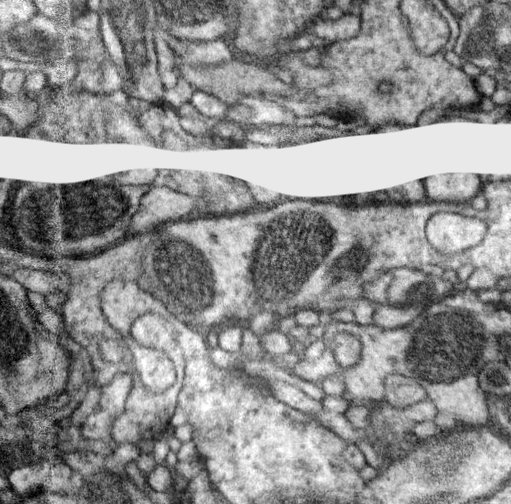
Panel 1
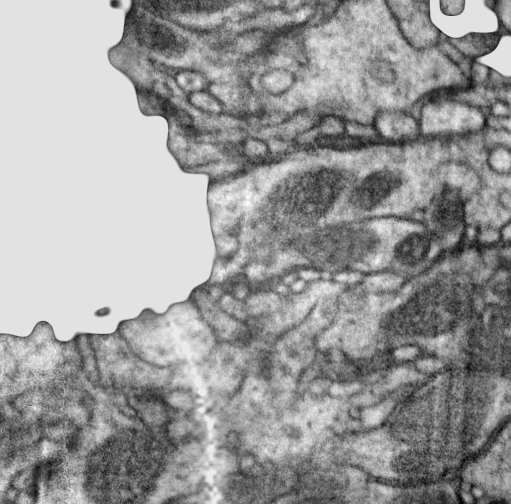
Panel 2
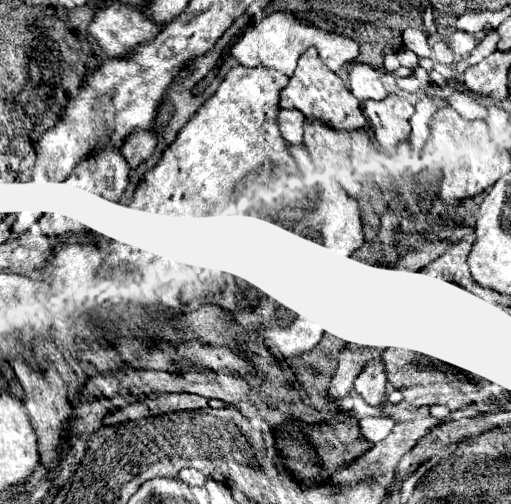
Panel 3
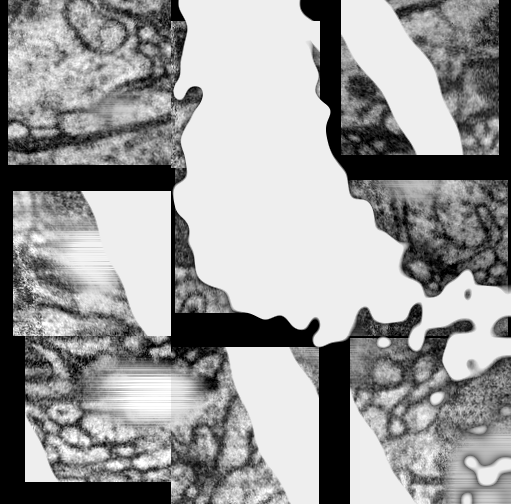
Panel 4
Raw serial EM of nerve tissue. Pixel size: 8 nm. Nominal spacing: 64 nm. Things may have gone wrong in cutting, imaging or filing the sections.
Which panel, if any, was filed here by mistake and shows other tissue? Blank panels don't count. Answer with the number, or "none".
3

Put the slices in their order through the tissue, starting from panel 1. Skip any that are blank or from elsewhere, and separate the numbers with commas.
1, 2, 4

